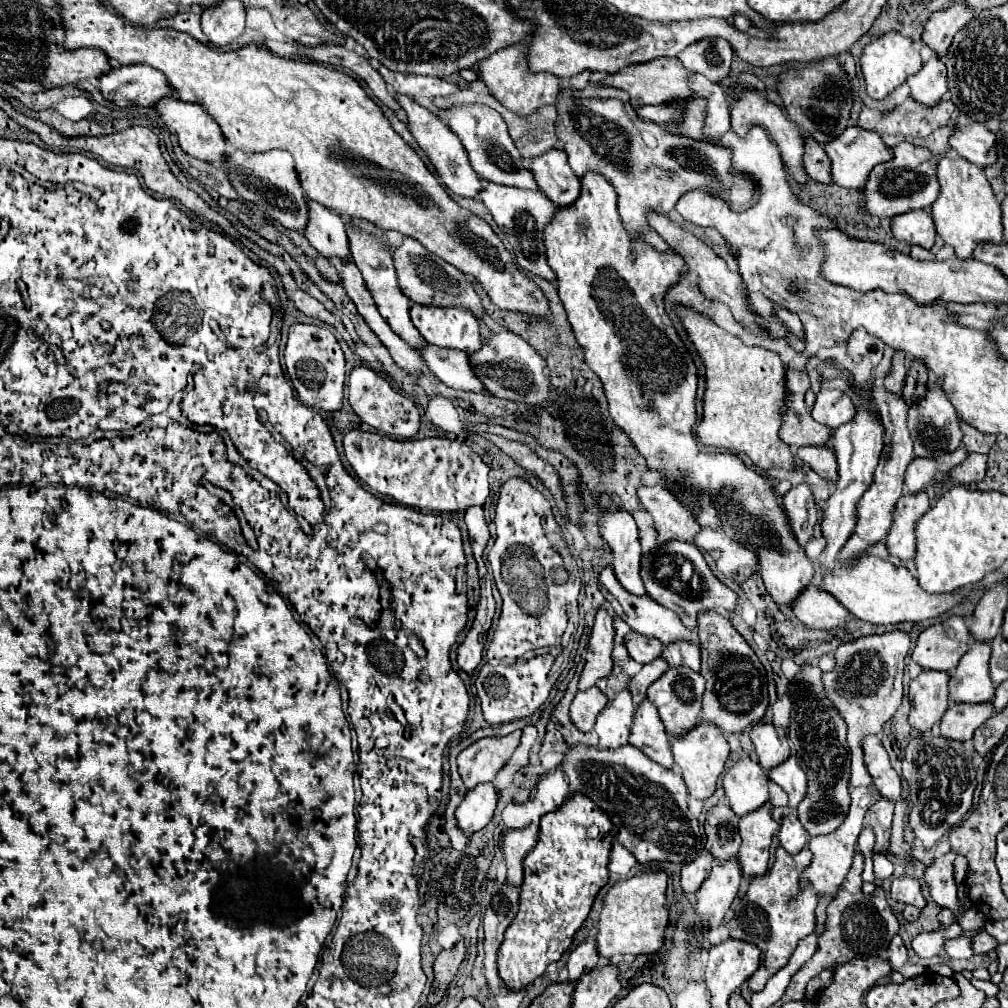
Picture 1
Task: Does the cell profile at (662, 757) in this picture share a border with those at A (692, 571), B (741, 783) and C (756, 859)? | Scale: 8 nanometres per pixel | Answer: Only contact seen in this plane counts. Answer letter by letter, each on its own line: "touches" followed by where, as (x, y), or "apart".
A: apart
B: apart
C: apart

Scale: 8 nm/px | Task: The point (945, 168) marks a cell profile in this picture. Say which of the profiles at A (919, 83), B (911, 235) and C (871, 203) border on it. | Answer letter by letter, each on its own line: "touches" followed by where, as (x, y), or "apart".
A: apart
B: touches (933, 220)
C: touches (938, 183)

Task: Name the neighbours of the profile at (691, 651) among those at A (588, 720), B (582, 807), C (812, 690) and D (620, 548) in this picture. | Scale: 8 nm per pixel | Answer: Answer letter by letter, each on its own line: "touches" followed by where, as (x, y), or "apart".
A: apart
B: apart
C: apart
D: apart

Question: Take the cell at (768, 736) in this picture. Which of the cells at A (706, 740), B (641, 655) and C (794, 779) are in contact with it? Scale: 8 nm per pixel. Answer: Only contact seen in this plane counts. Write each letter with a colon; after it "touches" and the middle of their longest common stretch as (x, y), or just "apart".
A: apart
B: apart
C: touches (779, 763)

